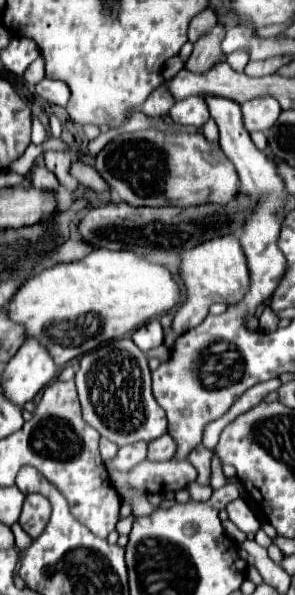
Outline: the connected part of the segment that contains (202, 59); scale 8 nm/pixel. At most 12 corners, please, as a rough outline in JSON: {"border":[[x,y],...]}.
{"border":[[218,24],[194,44],[186,70],[204,74],[222,56],[224,28]]}

